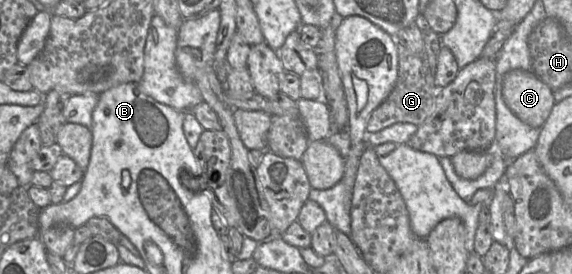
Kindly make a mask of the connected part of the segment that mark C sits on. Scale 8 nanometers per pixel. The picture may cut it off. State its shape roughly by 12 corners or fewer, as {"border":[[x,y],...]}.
{"border":[[513,69],[503,98],[525,124],[541,129],[556,103],[532,71]]}

